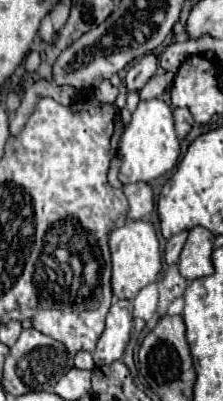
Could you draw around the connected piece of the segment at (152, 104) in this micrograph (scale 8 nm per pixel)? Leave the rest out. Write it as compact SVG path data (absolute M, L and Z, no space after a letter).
M161 99L141 101L119 143L119 159L121 159L119 181L123 185L139 183L139 181L149 183L171 171L179 161L179 153L181 153L181 145L173 127L173 115L169 111L169 105Z

